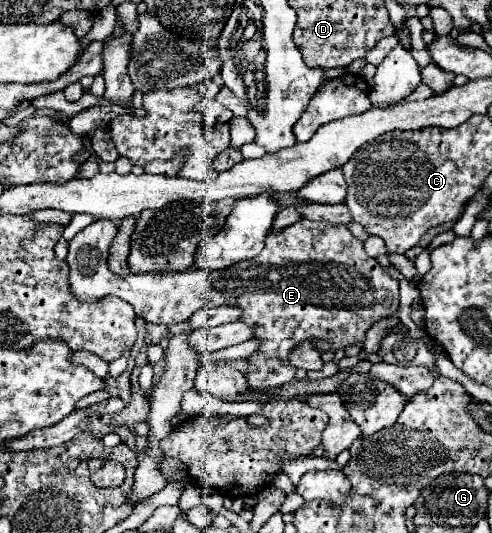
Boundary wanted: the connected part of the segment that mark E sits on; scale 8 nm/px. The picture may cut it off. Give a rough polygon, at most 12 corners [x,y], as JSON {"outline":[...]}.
{"outline":[[297,221],[251,261],[115,275],[117,235],[69,241],[71,295],[151,323],[235,305],[289,365],[363,343],[399,281],[343,225]]}

